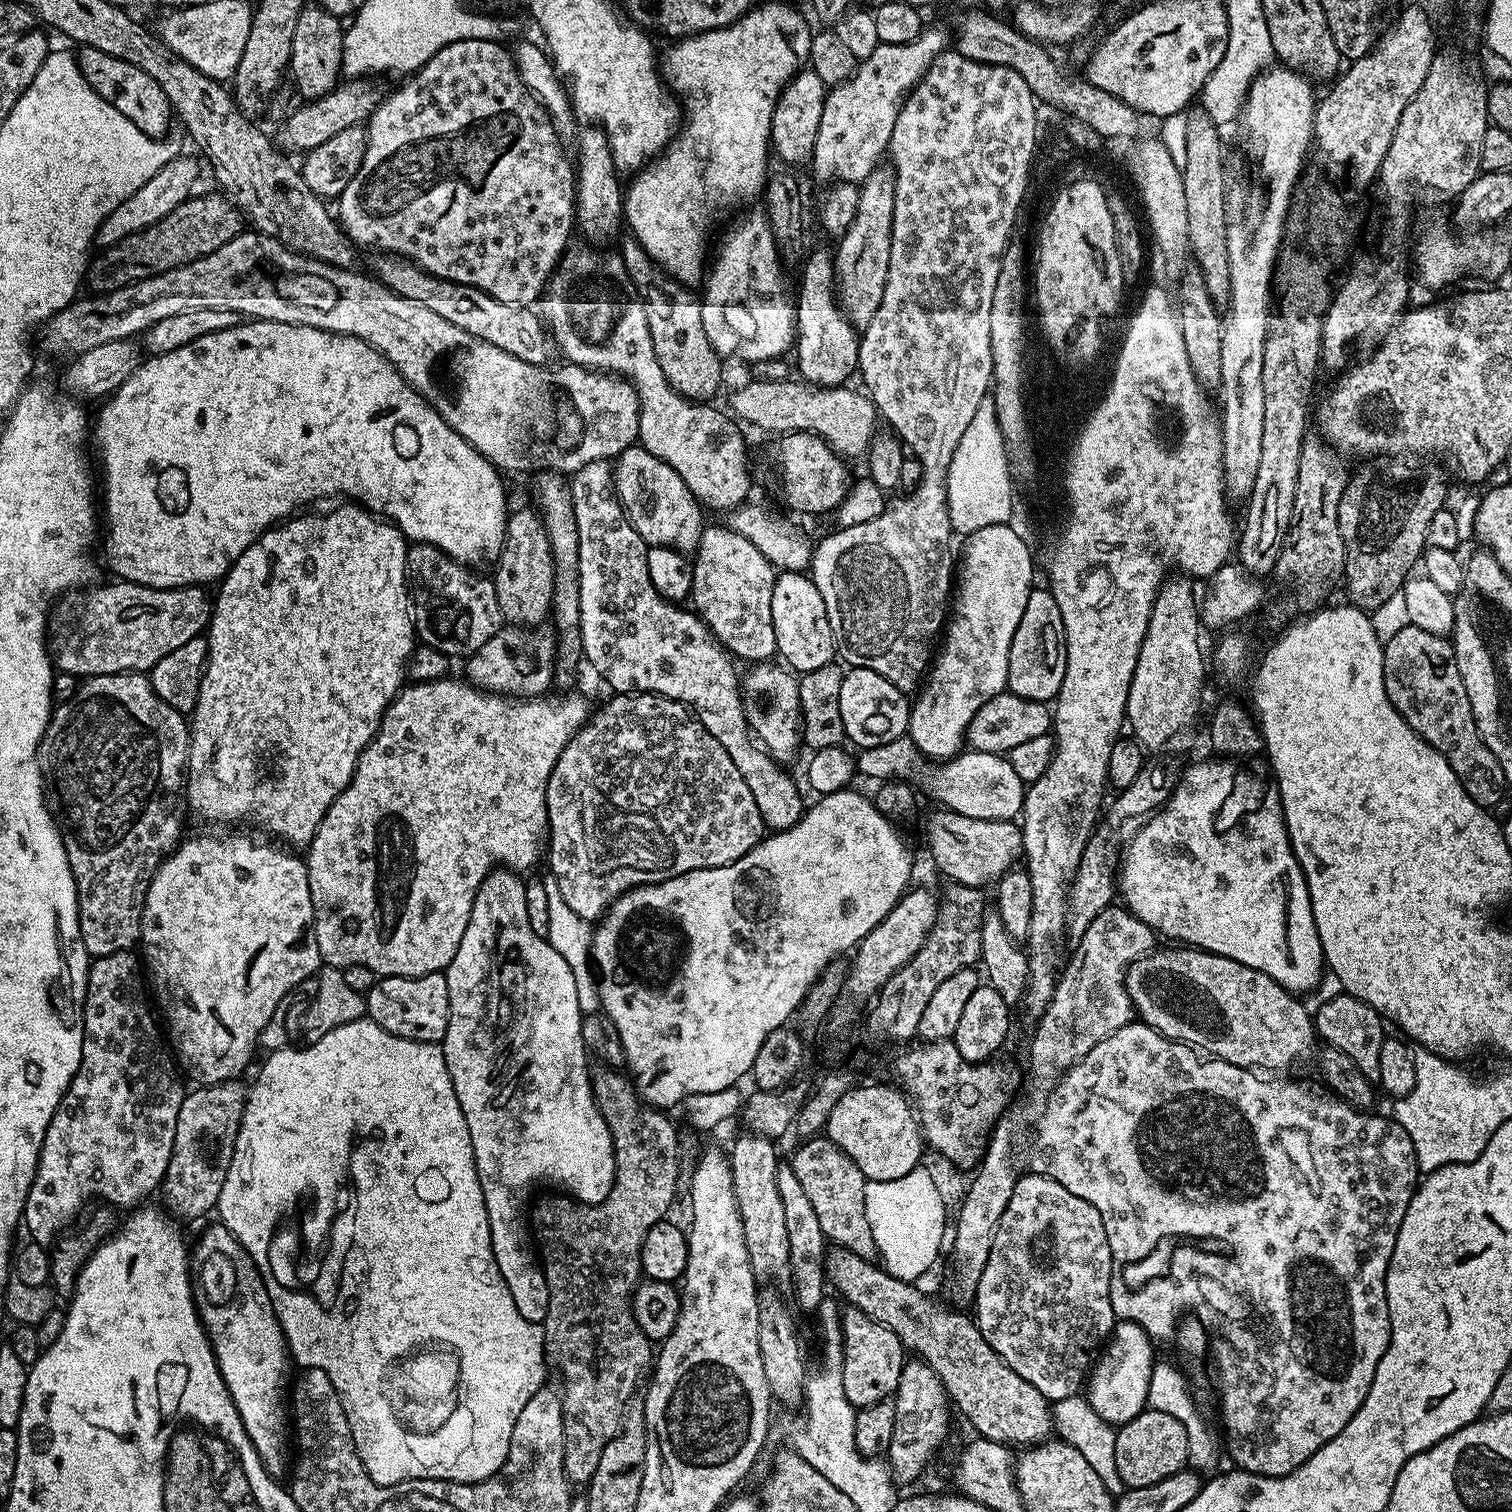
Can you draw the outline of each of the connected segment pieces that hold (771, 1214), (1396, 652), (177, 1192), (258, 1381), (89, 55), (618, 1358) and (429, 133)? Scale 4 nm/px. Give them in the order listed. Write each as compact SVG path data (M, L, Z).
M743 1134L732 1144L732 1152L730 1148L730 1155L728 1161L732 1167L732 1185L734 1186L734 1198L738 1204L738 1214L742 1220L742 1230L744 1231L744 1237L746 1238L746 1250L750 1254L752 1259L752 1268L756 1272L757 1277L763 1278L764 1276L768 1280L776 1280L779 1276L787 1277L789 1275L788 1270L788 1243L786 1242L786 1214L782 1214L782 1198L778 1198L778 1186L776 1185L776 1165L778 1163L778 1157L776 1157L777 1145L773 1141L767 1140L765 1136L753 1136L751 1134Z
M1413 624L1398 630L1398 634L1394 634L1394 638L1390 638L1384 644L1384 685L1390 702L1404 716L1404 721L1427 744L1434 746L1434 750L1438 750L1438 754L1442 754L1446 762L1450 762L1466 794L1470 794L1470 798L1474 798L1474 802L1478 802L1482 807L1489 810L1495 809L1506 796L1504 771L1498 758L1494 758L1490 746L1486 746L1474 722L1470 698L1466 694L1466 686L1462 682L1462 674L1456 665L1456 653L1451 643L1445 637L1430 634Z
M239 1079L227 1080L221 1084L205 1084L196 1086L185 1095L182 1106L178 1110L178 1126L174 1130L174 1146L168 1169L164 1175L162 1193L169 1216L177 1221L196 1220L215 1209L218 1198L222 1194L222 1185L226 1183L226 1174L230 1170L230 1162L236 1149L236 1135L242 1126L244 1107L248 1101L248 1088L240 1085Z
M213 1222L201 1234L196 1248L194 1244L191 1249L190 1271L200 1323L208 1334L218 1362L218 1370L226 1382L226 1390L230 1390L230 1398L242 1418L242 1426L246 1426L246 1434L250 1434L250 1442L254 1442L254 1450L258 1450L258 1458L263 1462L264 1468L271 1476L283 1477L290 1460L290 1353L284 1331L270 1302L266 1282L250 1254L238 1242L238 1238L225 1224L219 1222Z
M81 47L79 51L80 75L84 77L84 83L100 95L101 100L118 110L118 114L130 118L130 122L134 122L134 126L138 126L138 130L147 136L164 138L169 135L168 123L174 120L172 103L170 98L166 98L166 90L162 90L162 86L158 86L146 70L130 62L122 62L122 58L110 58L110 54L102 54L102 50Z
M612 1066L597 1069L592 1072L592 1093L598 1110L606 1118L616 1155L616 1173L610 1194L606 1194L601 1204L581 1204L564 1194L544 1194L530 1208L530 1228L538 1245L538 1259L544 1270L546 1286L550 1290L550 1310L546 1310L542 1325L544 1354L547 1363L560 1371L560 1380L564 1383L560 1392L564 1477L572 1486L587 1485L592 1479L598 1458L602 1458L602 1450L606 1450L606 1442L620 1433L624 1409L628 1401L637 1395L636 1387L640 1379L642 1384L653 1363L654 1344L646 1334L642 1334L634 1318L632 1294L642 1279L642 1238L650 1234L650 1226L669 1215L668 1207L676 1196L676 1183L680 1180L680 1140L676 1137L675 1126L664 1117L667 1115L646 1103L623 1071L620 1073Z
M459 40L453 44L446 45L442 50L438 50L438 54L434 54L434 58L430 58L425 62L420 71L409 75L408 80L401 86L397 92L390 93L381 101L379 105L372 111L372 115L366 121L366 131L368 133L368 145L366 146L366 154L362 158L362 166L358 166L358 174L354 174L354 178L350 178L350 186L346 186L346 190L342 190L342 194L338 198L340 204L340 216L338 212L338 223L341 228L348 234L349 240L353 244L364 248L377 248L375 251L380 254L395 254L401 258L407 258L420 267L423 272L428 272L432 276L437 276L443 280L450 282L458 282L466 286L474 286L478 290L482 290L486 294L490 294L490 298L494 298L498 302L506 302L514 306L522 306L527 308L535 305L539 301L544 285L547 284L549 277L556 271L556 266L560 262L560 257L564 255L566 249L569 247L570 239L568 235L571 234L572 228L574 229L574 205L576 202L576 189L574 187L574 164L568 156L564 153L562 137L556 131L556 127L552 124L552 117L549 116L545 108L540 105L540 101L528 91L528 87L522 82L522 78L516 69L516 62L511 51L508 52L503 43L495 40Z

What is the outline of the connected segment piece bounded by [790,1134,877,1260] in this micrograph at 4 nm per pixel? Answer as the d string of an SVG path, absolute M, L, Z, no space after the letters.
M817 1134L801 1144L804 1145L790 1157L790 1163L814 1215L818 1218L818 1226L822 1226L825 1241L850 1250L866 1260L872 1260L877 1251L870 1226L866 1222L866 1181L862 1170L858 1170L852 1159L834 1141L828 1139L827 1135Z

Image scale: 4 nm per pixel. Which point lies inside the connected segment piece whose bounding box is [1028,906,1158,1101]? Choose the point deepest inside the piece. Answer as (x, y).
(1097, 1004)

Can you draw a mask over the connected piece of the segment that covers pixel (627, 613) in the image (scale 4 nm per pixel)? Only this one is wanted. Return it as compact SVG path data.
M599 460L598 462L590 462L590 466L582 466L582 470L574 473L570 480L572 490L572 505L574 506L574 518L578 522L578 574L580 575L580 637L582 638L582 656L606 683L613 689L616 694L655 694L658 696L669 696L672 700L678 700L681 704L687 706L694 713L700 725L710 734L714 734L714 738L718 738L718 742L722 742L722 750L726 750L726 754L730 754L730 762L734 762L734 766L738 766L738 774L742 774L742 778L746 782L746 786L750 786L750 794L754 794L754 802L758 802L758 810L762 814L765 825L772 832L781 832L790 826L794 826L804 816L806 800L800 797L800 788L783 772L781 765L769 756L759 743L750 735L750 729L746 718L744 717L744 701L742 699L742 680L736 676L736 668L733 657L729 655L723 644L712 635L712 631L708 625L700 619L695 611L689 610L687 607L681 606L676 602L662 600L658 594L658 590L654 586L654 582L650 578L650 570L648 569L648 550L649 545L645 544L644 539L637 534L634 526L629 522L628 516L624 512L624 508L620 505L620 500L616 496L616 486L614 483L614 468L609 461Z

